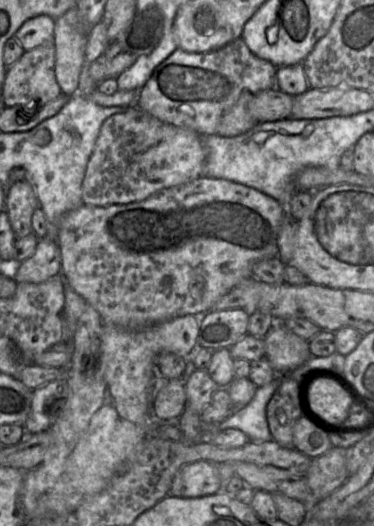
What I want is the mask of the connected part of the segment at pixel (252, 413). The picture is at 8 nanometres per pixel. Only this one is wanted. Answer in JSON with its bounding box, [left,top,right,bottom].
[218,375,280,442]

